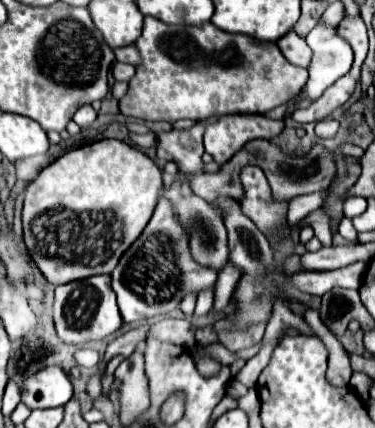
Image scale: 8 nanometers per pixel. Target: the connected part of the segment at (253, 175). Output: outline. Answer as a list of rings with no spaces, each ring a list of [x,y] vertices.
[[[246,166],[240,174],[246,196],[240,202],[242,212],[264,232],[270,234],[274,226],[280,224],[288,210],[288,202],[272,202],[272,192],[268,180],[260,168]]]

